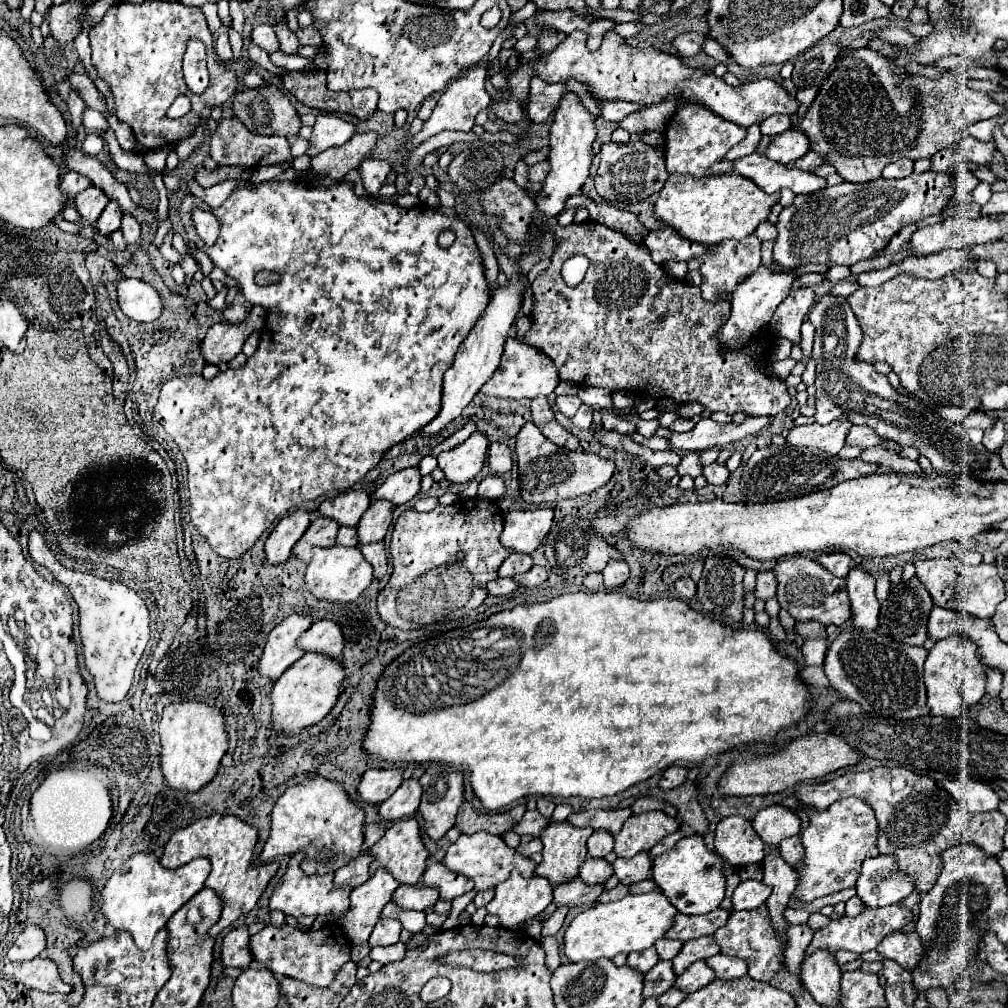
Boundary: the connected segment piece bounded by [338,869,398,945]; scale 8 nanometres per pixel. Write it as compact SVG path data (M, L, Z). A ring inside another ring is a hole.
M376 869L376 873L364 885L352 889L350 909L344 913L344 917L338 919L352 945L368 941L372 927L380 921L382 909L392 899L392 893L396 889L396 879L382 869Z

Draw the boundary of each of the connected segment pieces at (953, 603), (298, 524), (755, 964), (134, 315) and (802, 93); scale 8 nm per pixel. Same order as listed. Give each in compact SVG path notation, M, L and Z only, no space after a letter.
M926 559L926 561L916 561L914 565L916 565L916 575L932 595L934 605L940 605L944 609L964 611L980 619L992 619L996 605L1004 599L1004 583L998 577L994 565L980 563L968 567L958 559Z
M296 511L284 517L266 539L264 553L266 553L268 563L274 563L274 565L284 563L290 557L296 541L308 529L308 525L310 525L310 513L306 511Z
M766 905L756 911L732 911L728 923L714 933L716 943L720 945L720 953L742 957L748 963L748 975L752 979L770 981L784 967L784 951L788 945L786 937L778 937L778 931L772 927Z
M122 279L118 283L118 305L126 317L140 323L158 319L162 311L156 289L140 279Z
M818 87L798 89L798 95L796 95L796 99L798 99L798 103L800 103L800 107L798 107L798 113L796 113L798 117L804 117L804 115L806 115L806 111L808 111L808 107L812 105L812 101L814 101L816 93L818 93Z

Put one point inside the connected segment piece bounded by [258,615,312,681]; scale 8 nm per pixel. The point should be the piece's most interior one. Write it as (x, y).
(281, 651)

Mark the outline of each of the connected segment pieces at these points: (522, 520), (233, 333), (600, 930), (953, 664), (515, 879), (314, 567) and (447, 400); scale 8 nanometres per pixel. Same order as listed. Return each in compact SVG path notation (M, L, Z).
M550 507L510 511L504 519L504 531L500 543L514 553L530 555L546 537L552 527L554 511Z
M253 306L250 309L250 317L248 323L218 323L212 325L202 341L202 355L206 363L218 365L218 363L228 363L230 359L234 359L234 355L238 355L242 351L244 341L261 327L264 328L266 321L266 311L260 306Z
M660 891L644 893L644 895L626 895L620 901L612 901L606 905L596 905L572 919L564 933L564 955L572 961L598 961L612 959L618 953L644 951L654 945L656 939L664 937L668 927L672 925L676 915L676 907L664 897Z
M952 635L944 641L938 641L924 663L924 683L928 691L928 707L932 717L958 719L964 711L972 709L980 697L986 693L986 673L978 659L976 645L968 637Z
M518 871L496 887L494 899L486 905L490 915L500 917L502 927L516 927L552 903L552 885L546 877L524 879Z
M338 545L328 547L328 549L316 547L312 551L312 561L308 563L304 581L308 585L308 591L316 599L338 601L338 603L352 603L370 585L370 581L372 581L372 567L362 557L358 547L338 547Z
M520 275L520 281L510 281L508 287L498 287L492 301L488 303L486 311L480 315L478 323L472 327L470 335L462 341L462 345L456 351L456 359L452 363L452 367L444 373L444 385L442 385L442 407L440 413L434 417L434 421L430 421L420 435L422 437L434 437L438 435L450 421L454 421L462 409L474 399L474 395L480 391L480 387L492 377L492 373L496 371L498 363L500 363L500 355L502 355L502 347L506 341L506 335L512 327L512 323L516 321L518 315L518 307L524 295L524 287L526 287L526 277Z

